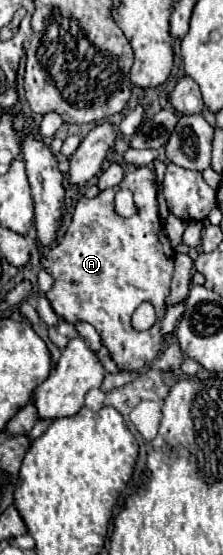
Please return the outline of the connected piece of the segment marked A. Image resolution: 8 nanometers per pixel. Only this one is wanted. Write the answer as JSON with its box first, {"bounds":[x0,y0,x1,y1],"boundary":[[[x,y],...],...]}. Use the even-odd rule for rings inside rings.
{"bounds":[43,166,175,370],"boundary":[[[139,166],[119,186],[99,192],[95,198],[83,196],[75,206],[63,240],[43,258],[43,268],[55,280],[45,296],[61,318],[57,326],[49,328],[51,342],[63,350],[71,338],[79,336],[77,324],[89,322],[121,370],[143,370],[163,348],[159,326],[167,312],[165,298],[173,276],[173,258],[175,252],[159,218],[159,188],[151,168]],[[123,188],[133,192],[137,208],[129,218],[119,216],[113,208],[115,194]],[[141,302],[151,302],[157,314],[157,322],[147,332],[137,332],[131,326],[131,314]]]}

